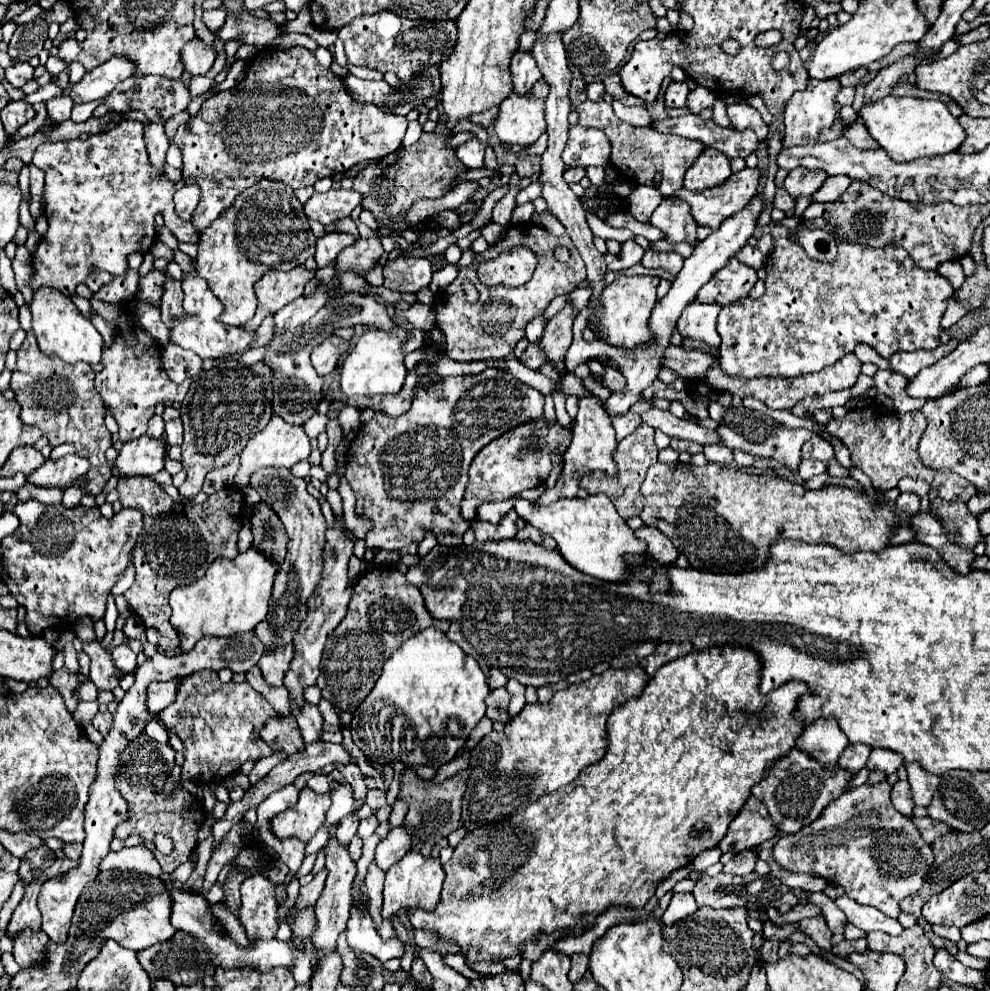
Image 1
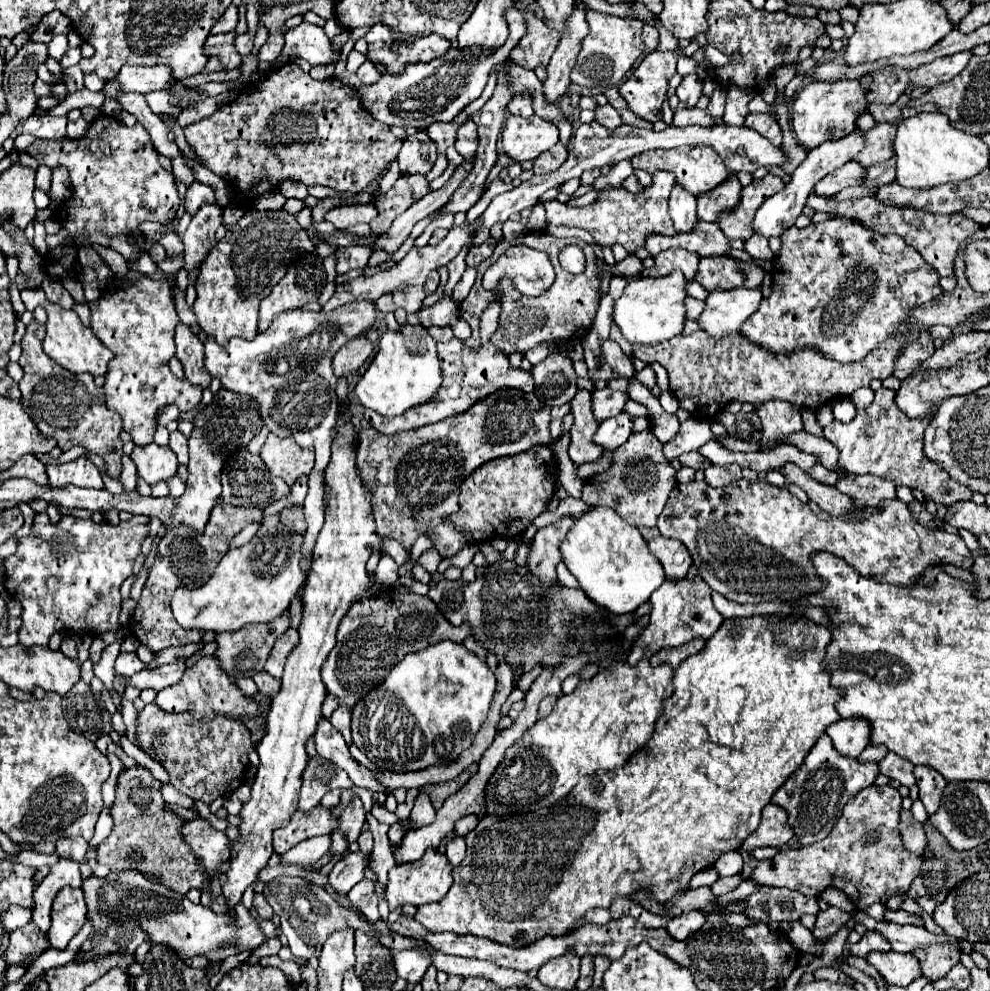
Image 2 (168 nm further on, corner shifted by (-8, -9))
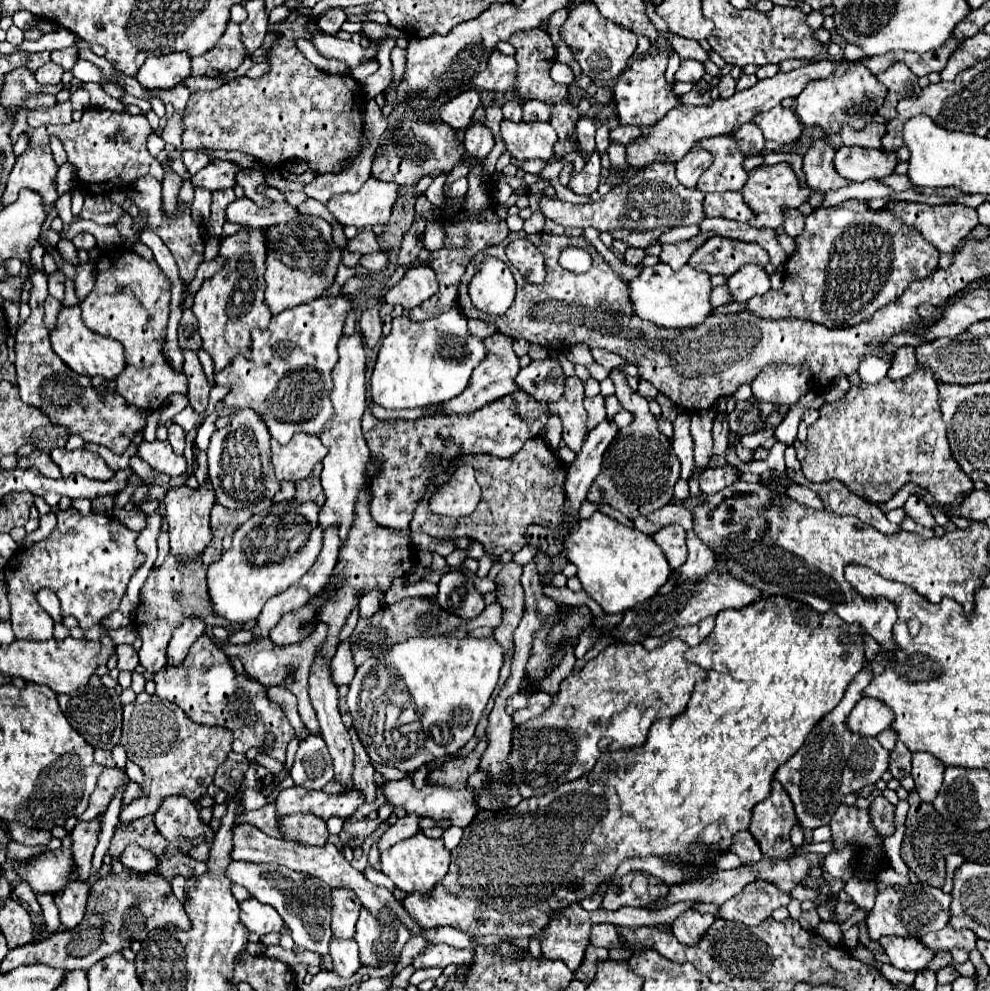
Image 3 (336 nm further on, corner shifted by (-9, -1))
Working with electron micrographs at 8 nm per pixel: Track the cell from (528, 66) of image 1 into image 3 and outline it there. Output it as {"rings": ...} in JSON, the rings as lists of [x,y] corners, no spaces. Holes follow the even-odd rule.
{"rings":[[[506,101],[502,105],[502,111],[504,111],[504,117],[510,119],[510,121],[520,121],[522,119],[522,103],[520,101]]]}

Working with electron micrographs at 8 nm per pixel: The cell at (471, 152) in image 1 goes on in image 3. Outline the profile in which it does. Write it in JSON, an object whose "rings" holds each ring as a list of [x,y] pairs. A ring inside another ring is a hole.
{"rings":[[[472,89],[472,91],[460,93],[452,101],[444,103],[440,107],[440,117],[452,129],[464,131],[464,129],[468,129],[472,125],[472,117],[474,117],[474,111],[476,111],[478,105],[480,105],[480,95],[478,95],[478,91]]]}

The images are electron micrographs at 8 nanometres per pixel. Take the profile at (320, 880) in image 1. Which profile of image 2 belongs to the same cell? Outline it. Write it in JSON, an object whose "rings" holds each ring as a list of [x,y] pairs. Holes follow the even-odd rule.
{"rings":[[[349,853],[343,861],[337,861],[329,873],[329,883],[337,893],[347,895],[353,885],[365,877],[365,869],[371,867],[371,853]]]}

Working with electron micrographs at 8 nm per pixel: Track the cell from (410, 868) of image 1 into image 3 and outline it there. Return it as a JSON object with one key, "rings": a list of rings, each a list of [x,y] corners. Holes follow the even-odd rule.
{"rings":[[[416,833],[414,837],[400,841],[390,851],[382,853],[380,857],[382,873],[396,885],[396,889],[402,889],[406,893],[430,893],[448,873],[450,865],[450,851],[446,851],[442,839],[430,839],[424,833]]]}

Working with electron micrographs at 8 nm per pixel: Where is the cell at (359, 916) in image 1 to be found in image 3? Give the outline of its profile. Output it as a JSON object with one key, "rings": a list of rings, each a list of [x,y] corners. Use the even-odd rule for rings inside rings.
{"rings":[[[426,945],[422,953],[418,953],[412,961],[414,969],[426,969],[426,967],[446,967],[450,963],[454,965],[468,965],[474,949],[450,949],[450,945]]]}

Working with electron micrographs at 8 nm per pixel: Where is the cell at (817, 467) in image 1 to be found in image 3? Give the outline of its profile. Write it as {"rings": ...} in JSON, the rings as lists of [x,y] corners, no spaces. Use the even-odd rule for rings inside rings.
{"rings":[[[924,369],[910,373],[910,377],[904,377],[902,381],[890,381],[884,377],[874,385],[862,383],[860,387],[850,387],[846,397],[840,401],[824,403],[820,407],[818,421],[808,427],[806,447],[808,455],[802,461],[802,473],[808,481],[824,483],[838,479],[848,485],[852,493],[858,493],[874,503],[892,499],[904,483],[916,483],[924,487],[942,505],[952,505],[958,495],[968,495],[972,491],[972,479],[958,469],[958,463],[952,459],[946,441],[946,425],[938,407],[938,381],[934,381],[934,373]]]}

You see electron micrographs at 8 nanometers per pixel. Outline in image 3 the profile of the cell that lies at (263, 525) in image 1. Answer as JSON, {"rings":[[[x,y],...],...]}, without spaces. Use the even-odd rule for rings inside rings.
{"rings":[[[318,463],[318,465],[314,467],[314,471],[310,473],[310,477],[306,477],[306,479],[302,479],[302,481],[296,483],[296,495],[294,495],[294,501],[296,501],[296,503],[312,501],[312,503],[316,503],[316,505],[322,507],[324,493],[322,493],[322,487],[318,485],[320,471],[322,471],[322,463]]]}

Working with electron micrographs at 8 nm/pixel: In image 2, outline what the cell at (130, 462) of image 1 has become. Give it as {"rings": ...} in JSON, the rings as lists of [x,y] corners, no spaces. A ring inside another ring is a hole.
{"rings":[[[157,443],[135,447],[131,459],[137,465],[139,477],[143,477],[149,485],[175,477],[179,467],[177,457],[173,457],[173,451],[169,447],[159,447]]]}

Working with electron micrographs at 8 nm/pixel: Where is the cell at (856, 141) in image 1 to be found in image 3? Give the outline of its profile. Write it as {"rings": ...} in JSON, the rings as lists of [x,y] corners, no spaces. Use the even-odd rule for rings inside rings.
{"rings":[[[866,123],[864,129],[860,129],[860,131],[844,127],[840,133],[844,145],[848,145],[848,147],[858,145],[858,147],[872,147],[872,149],[882,149],[884,135],[886,135],[884,123]]]}

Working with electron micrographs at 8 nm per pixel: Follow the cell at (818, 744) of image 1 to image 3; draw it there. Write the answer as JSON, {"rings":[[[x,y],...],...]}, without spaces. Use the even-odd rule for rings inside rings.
{"rings":[[[862,697],[856,707],[852,709],[852,713],[846,719],[846,727],[852,733],[860,733],[864,737],[874,737],[880,731],[884,731],[890,721],[892,721],[892,713],[886,705],[882,705],[882,701],[870,701],[868,697]]]}

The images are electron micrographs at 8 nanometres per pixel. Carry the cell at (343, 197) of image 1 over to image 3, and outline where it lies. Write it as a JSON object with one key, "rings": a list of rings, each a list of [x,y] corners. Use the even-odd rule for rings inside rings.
{"rings":[[[370,177],[358,193],[334,195],[326,207],[342,223],[358,229],[388,223],[392,205],[398,197],[398,185]]]}

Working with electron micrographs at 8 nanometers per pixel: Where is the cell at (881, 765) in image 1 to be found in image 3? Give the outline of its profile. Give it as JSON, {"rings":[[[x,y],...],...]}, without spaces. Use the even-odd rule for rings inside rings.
{"rings":[[[898,741],[896,747],[890,751],[890,773],[896,779],[904,779],[910,775],[910,771],[912,771],[912,753],[906,749],[906,745]]]}

